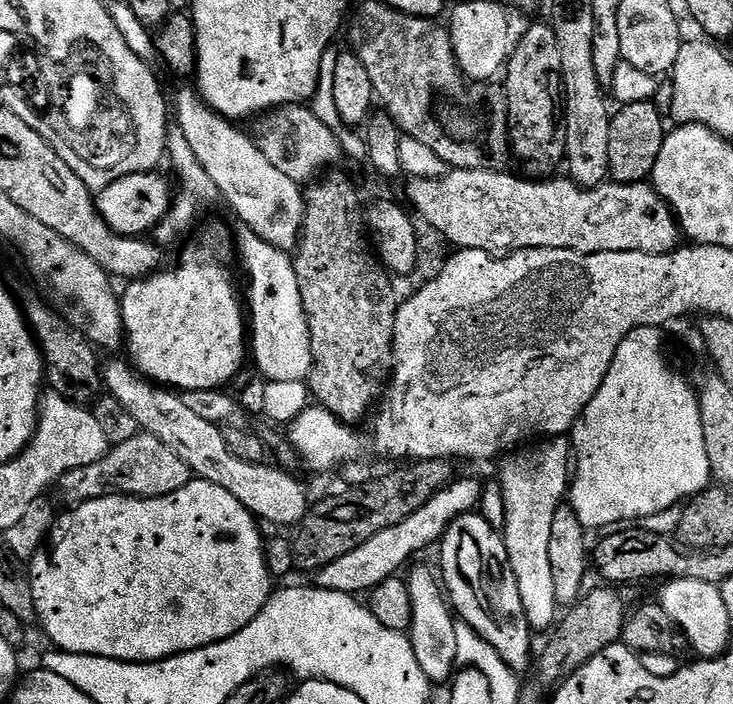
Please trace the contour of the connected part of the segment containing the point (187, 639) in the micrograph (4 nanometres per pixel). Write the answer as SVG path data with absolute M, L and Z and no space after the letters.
M193 478L193 480L192 480L192 481L191 481L191 482L189 482L189 483L188 483L188 484L187 484L187 485L186 485L186 486L182 486L182 490L178 490L178 491L177 491L177 492L175 492L175 493L174 493L174 494L166 494L166 495L165 495L165 496L155 496L155 497L154 497L154 498L146 498L146 499L145 499L145 500L144 500L144 499L142 499L142 498L141 498L141 496L121 496L121 495L119 495L119 494L109 494L109 495L107 495L107 496L99 496L99 497L98 497L98 498L94 498L94 499L93 499L93 500L88 500L88 501L86 501L86 503L84 503L84 504L78 504L78 505L75 505L75 507L73 507L73 508L72 508L72 509L71 509L71 512L72 512L72 525L70 525L70 526L69 526L69 528L68 528L68 533L66 533L66 534L65 534L65 536L64 536L64 541L62 541L62 542L61 542L61 544L60 544L60 545L58 545L58 546L57 546L57 548L56 548L56 549L54 549L54 550L53 550L53 552L52 552L52 553L50 553L50 554L49 554L49 556L43 556L43 554L37 554L37 555L35 555L35 556L33 556L33 557L32 557L32 559L31 559L31 561L30 561L30 579L31 579L31 582L32 582L32 593L33 593L33 594L34 594L34 607L35 607L35 608L36 608L36 620L37 620L37 621L38 621L38 624L41 624L41 626L42 626L42 627L44 627L44 632L45 632L45 634L46 634L46 635L48 635L48 636L49 636L49 638L50 638L50 639L52 639L52 640L53 640L53 642L54 642L54 643L56 643L56 644L53 644L53 645L55 645L55 647L56 647L56 648L57 648L57 649L59 649L59 651L62 651L62 652L73 652L73 653L74 653L74 654L90 654L90 655L91 655L91 656L101 656L101 657L102 657L102 658L110 658L110 659L111 659L111 660L124 660L124 661L125 661L125 662L127 662L127 663L128 663L128 664L150 664L150 663L153 663L153 662L159 662L159 661L162 661L162 660L168 660L168 659L170 659L170 657L171 657L171 656L181 656L181 654L182 654L182 653L184 653L184 652L193 652L193 651L194 651L194 650L198 650L198 649L199 649L199 648L205 648L205 647L206 647L206 646L210 646L210 645L211 645L211 644L213 644L213 643L214 643L214 642L222 642L222 641L223 641L223 640L225 640L225 639L226 639L226 638L230 638L230 637L231 637L231 636L233 636L233 635L234 635L234 634L238 634L238 630L242 630L242 629L243 629L243 628L244 628L244 627L246 627L246 626L247 626L247 625L248 625L248 624L249 624L249 623L250 623L250 622L254 622L254 618L255 618L255 617L256 617L256 615L257 615L257 614L259 614L259 613L260 613L260 611L261 611L261 610L262 610L262 606L266 606L266 602L267 602L267 601L268 601L268 600L269 600L269 598L271 598L271 597L272 597L272 594L273 594L273 591L274 591L274 585L272 585L272 584L274 584L274 577L273 577L273 576L271 576L271 574L270 574L270 573L269 573L269 572L268 572L268 567L267 567L267 566L266 566L266 558L265 558L265 557L264 557L264 545L265 545L265 543L266 543L266 540L265 540L265 537L263 537L263 538L262 538L262 537L260 537L260 528L261 528L261 525L260 525L260 524L259 524L259 523L258 523L258 521L257 521L257 519L256 519L256 517L255 517L255 516L253 516L253 515L252 515L252 513L251 513L251 512L248 512L248 511L247 511L247 510L246 510L246 506L242 506L242 502L238 502L238 498L234 498L234 494L230 494L230 493L229 493L229 492L227 492L227 490L222 490L222 486L214 486L214 482L206 482L206 481L205 481L205 480L197 480L197 479L195 479L195 478Z

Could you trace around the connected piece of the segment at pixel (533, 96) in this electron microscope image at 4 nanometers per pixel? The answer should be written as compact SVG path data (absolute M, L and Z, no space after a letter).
M551 23L530 25L524 37L515 41L502 76L502 87L508 103L511 155L524 163L523 171L529 177L551 177L555 173L552 171L564 164L566 150L562 57Z

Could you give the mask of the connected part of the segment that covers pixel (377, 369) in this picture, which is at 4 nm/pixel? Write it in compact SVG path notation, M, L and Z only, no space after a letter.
M340 170L325 175L307 189L304 228L292 265L298 274L304 316L310 326L312 368L306 383L311 399L315 403L317 400L320 408L330 410L330 414L337 416L341 424L355 425L359 416L366 415L368 411L371 413L377 407L389 383L394 368L392 339L398 299L396 288L392 285L393 277L380 262L370 243L366 227L366 204L364 206L360 201L355 186Z

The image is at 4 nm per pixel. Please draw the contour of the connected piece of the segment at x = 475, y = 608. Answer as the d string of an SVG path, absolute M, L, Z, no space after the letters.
M469 514L466 516L459 516L458 519L444 531L444 539L440 541L438 551L440 551L440 568L438 567L438 572L442 577L443 587L446 589L446 595L454 609L455 615L459 617L463 623L469 624L483 640L490 642L490 646L494 646L494 650L498 650L498 654L502 658L502 662L506 662L506 666L513 668L517 674L524 674L527 668L529 671L530 661L534 656L534 648L532 652L532 636L534 636L534 632L533 629L528 627L526 610L522 610L522 594L518 594L518 578L514 578L514 570L510 566L510 558L508 557L508 551L504 545L503 535L501 535L497 528L490 526L490 522L485 520L483 515Z

